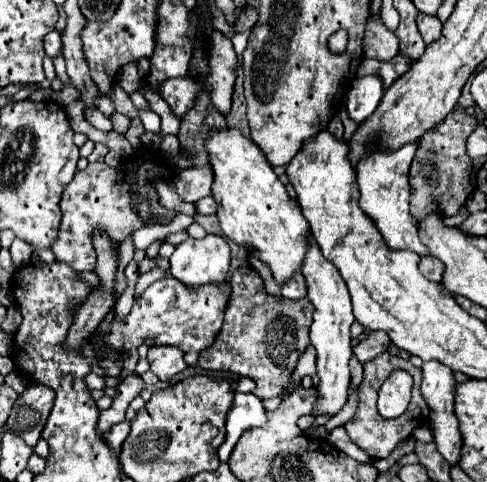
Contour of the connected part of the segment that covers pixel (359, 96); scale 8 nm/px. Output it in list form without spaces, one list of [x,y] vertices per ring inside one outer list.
[[[364,76],[364,78],[356,78],[350,84],[348,90],[348,98],[346,98],[346,110],[348,116],[356,122],[362,124],[380,104],[380,98],[384,94],[382,82],[378,76]]]

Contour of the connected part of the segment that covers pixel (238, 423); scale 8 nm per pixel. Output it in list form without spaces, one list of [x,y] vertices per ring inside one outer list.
[[[234,394],[234,404],[230,406],[230,412],[226,414],[226,440],[222,442],[222,448],[218,448],[220,462],[226,462],[228,456],[234,450],[234,444],[242,436],[244,430],[262,426],[266,422],[266,410],[262,406],[262,400],[254,394]]]

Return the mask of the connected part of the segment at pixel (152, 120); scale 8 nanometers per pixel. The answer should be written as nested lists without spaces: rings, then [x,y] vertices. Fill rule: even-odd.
[[[142,110],[142,112],[140,112],[140,120],[142,120],[144,130],[154,132],[154,134],[160,132],[160,116],[158,116],[158,114],[154,114],[154,112],[150,112],[150,110]]]

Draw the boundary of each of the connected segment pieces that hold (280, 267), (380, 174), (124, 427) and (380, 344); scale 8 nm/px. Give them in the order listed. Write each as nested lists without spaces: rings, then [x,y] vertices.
[[[240,128],[210,130],[204,142],[214,172],[212,196],[218,204],[218,220],[224,234],[234,242],[244,242],[248,254],[266,262],[282,286],[296,270],[302,268],[308,250],[308,222],[296,200],[286,194],[284,184],[274,174],[262,150],[246,138]]]
[[[374,132],[368,138],[368,146],[372,148],[372,154],[362,158],[356,164],[356,176],[360,186],[360,208],[376,222],[380,234],[384,236],[386,244],[392,250],[412,250],[416,254],[428,254],[426,246],[418,238],[416,224],[410,218],[408,212],[408,198],[410,198],[410,184],[408,184],[408,170],[416,152],[416,144],[406,144],[398,150],[380,148],[378,146],[380,132]]]
[[[124,420],[124,422],[116,424],[114,428],[110,428],[110,432],[106,434],[106,438],[108,438],[110,446],[116,450],[116,454],[120,454],[120,446],[122,446],[122,442],[126,440],[128,432],[130,432],[130,422]]]
[[[378,330],[378,332],[370,332],[366,338],[362,338],[362,340],[354,346],[352,354],[356,356],[356,360],[358,360],[360,364],[364,364],[364,362],[372,360],[374,356],[386,352],[388,346],[390,346],[390,338],[386,336],[386,332]]]

